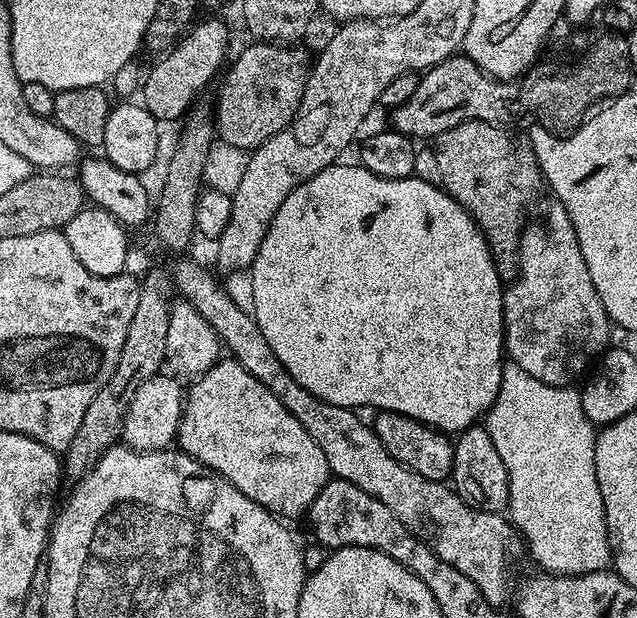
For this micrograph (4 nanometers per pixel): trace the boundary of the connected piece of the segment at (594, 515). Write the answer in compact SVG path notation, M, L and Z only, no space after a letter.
M512 361L501 368L501 384L495 401L483 419L491 442L507 469L509 482L508 518L517 528L529 551L546 572L555 575L586 575L610 566L609 532L605 530L603 497L595 477L595 445L598 428L583 413L581 392L576 386L556 387L531 377Z

